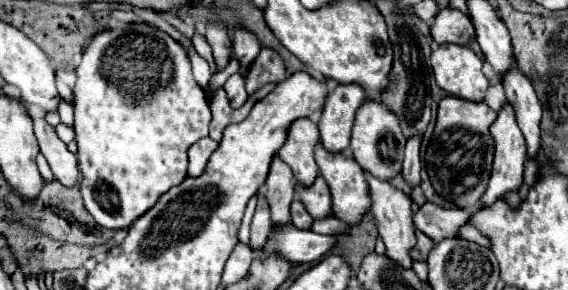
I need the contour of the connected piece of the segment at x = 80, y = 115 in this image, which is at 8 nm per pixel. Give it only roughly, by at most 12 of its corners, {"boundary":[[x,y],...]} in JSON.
{"boundary":[[183,47],[147,101],[83,51],[75,141],[85,209],[125,229],[187,177],[211,109]]}

